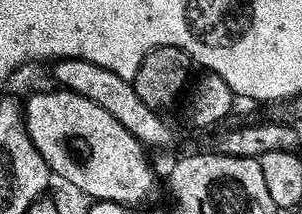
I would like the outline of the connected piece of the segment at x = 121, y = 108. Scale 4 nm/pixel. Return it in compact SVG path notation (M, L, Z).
M59 57L53 62L54 77L61 88L72 91L76 95L84 95L84 99L92 99L92 103L97 103L112 115L132 135L137 141L142 142L143 146L166 145L173 139L174 133L166 126L165 116L149 110L148 107L140 101L136 91L133 89L131 82L120 79L116 71L108 71L105 67L100 67L100 63L92 63L86 59L72 59L71 57Z

